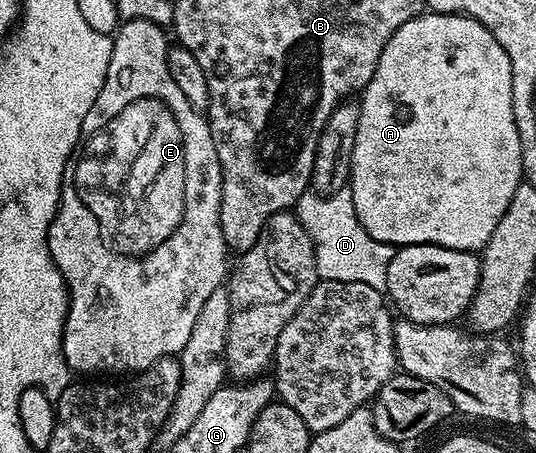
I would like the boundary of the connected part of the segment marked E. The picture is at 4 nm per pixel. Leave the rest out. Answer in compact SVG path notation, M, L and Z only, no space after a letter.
M130 20L117 29L112 38L110 68L106 72L102 92L98 100L94 100L94 108L86 112L86 120L82 120L80 139L76 141L76 147L64 169L64 179L60 185L60 207L56 209L56 215L50 224L50 254L68 286L68 315L64 321L62 352L69 370L81 370L84 373L81 375L84 376L99 375L96 374L99 370L139 372L150 368L158 360L179 355L180 350L186 348L186 340L190 340L190 332L194 332L194 320L198 320L202 304L206 304L206 299L210 297L210 292L214 292L214 288L225 285L226 275L230 270L230 251L224 242L220 223L222 168L218 164L218 152L214 148L207 117L201 111L195 110L190 100L186 100L186 96L182 96L178 84L174 84L174 76L170 76L170 38L168 42L164 34L167 34L165 27L148 20Z

